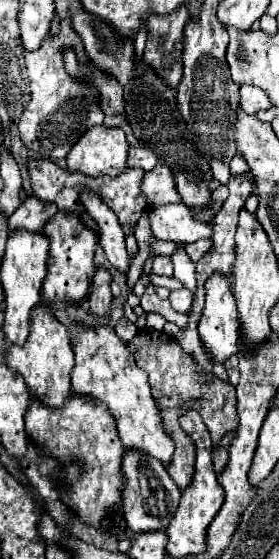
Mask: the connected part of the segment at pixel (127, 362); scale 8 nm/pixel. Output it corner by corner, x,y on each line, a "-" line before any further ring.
75,325
71,329
71,341
75,351
75,367
71,373
71,389
75,395
83,395
107,405
109,413
115,417
119,437
127,451
137,449
147,453
153,459
159,459
165,467
171,463
175,443
169,439
161,411
151,395
149,375
135,365
131,351
125,347
125,341
117,337
115,329
103,327
83,327

